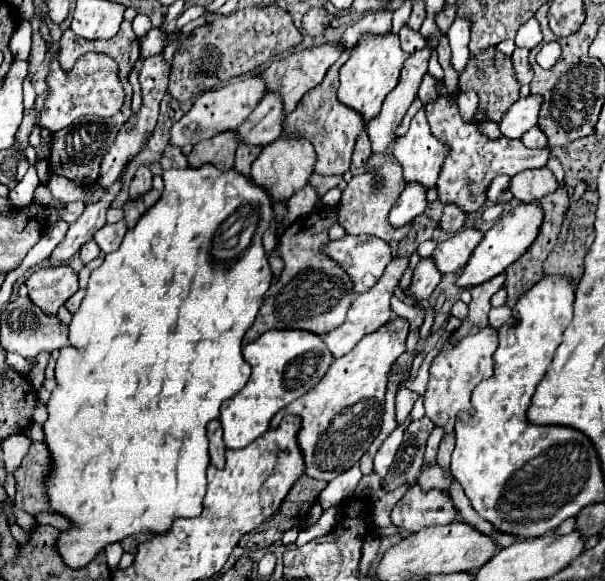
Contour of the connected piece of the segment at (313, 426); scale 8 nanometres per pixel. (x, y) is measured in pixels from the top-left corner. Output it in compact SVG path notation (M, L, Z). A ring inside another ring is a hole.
M392 317L378 331L366 335L350 353L338 357L322 381L306 395L302 395L302 399L296 399L282 409L282 417L286 411L302 417L298 443L306 459L306 475L332 481L334 477L348 471L354 463L358 463L360 457L368 451L378 435L378 423L382 425L386 375L392 363L406 351L404 343L408 337L408 327L410 323L406 319ZM356 403L358 411L348 411L348 407Z

